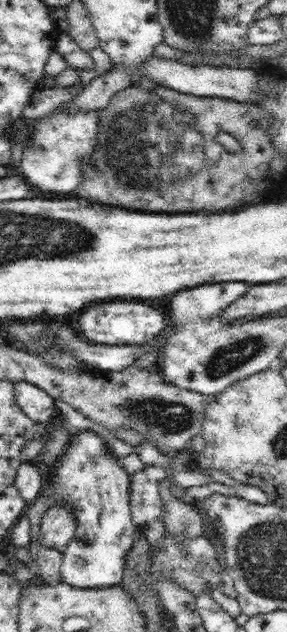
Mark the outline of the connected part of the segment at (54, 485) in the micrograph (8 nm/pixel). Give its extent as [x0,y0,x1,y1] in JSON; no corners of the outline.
[44,430,140,588]

